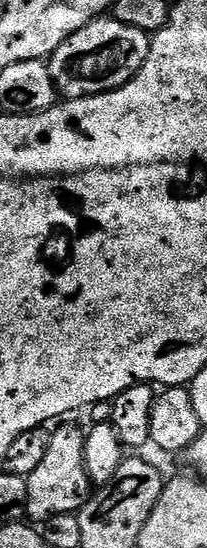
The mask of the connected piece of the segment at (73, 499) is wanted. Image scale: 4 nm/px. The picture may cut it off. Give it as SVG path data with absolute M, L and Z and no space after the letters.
M62 423L50 434L48 455L44 455L44 463L36 467L26 478L28 483L28 503L26 517L34 523L45 523L57 513L77 513L86 506L92 496L90 476L84 463L84 445L86 433L78 430L74 425Z

